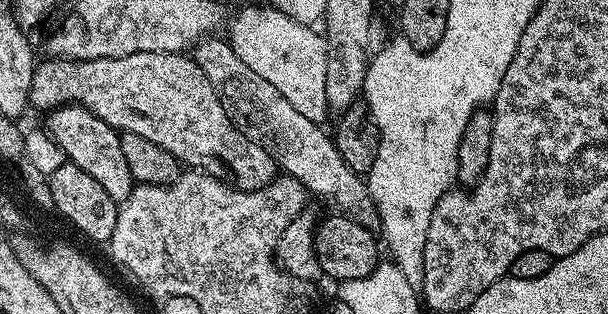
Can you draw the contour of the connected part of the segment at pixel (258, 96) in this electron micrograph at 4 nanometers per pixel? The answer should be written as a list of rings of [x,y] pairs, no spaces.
[[[211,35],[199,41],[192,56],[198,62],[200,71],[208,75],[208,83],[212,83],[228,119],[232,119],[234,126],[248,139],[252,139],[252,143],[264,147],[279,170],[297,178],[307,194],[314,196],[315,193],[331,201],[338,208],[335,210],[354,218],[366,229],[377,230],[378,212],[374,200],[370,198],[367,182],[359,174],[350,172],[333,136],[329,132],[325,133],[321,124],[300,115],[276,87],[272,87],[263,76],[256,75],[236,55],[229,40],[222,38],[221,41],[220,38]]]

